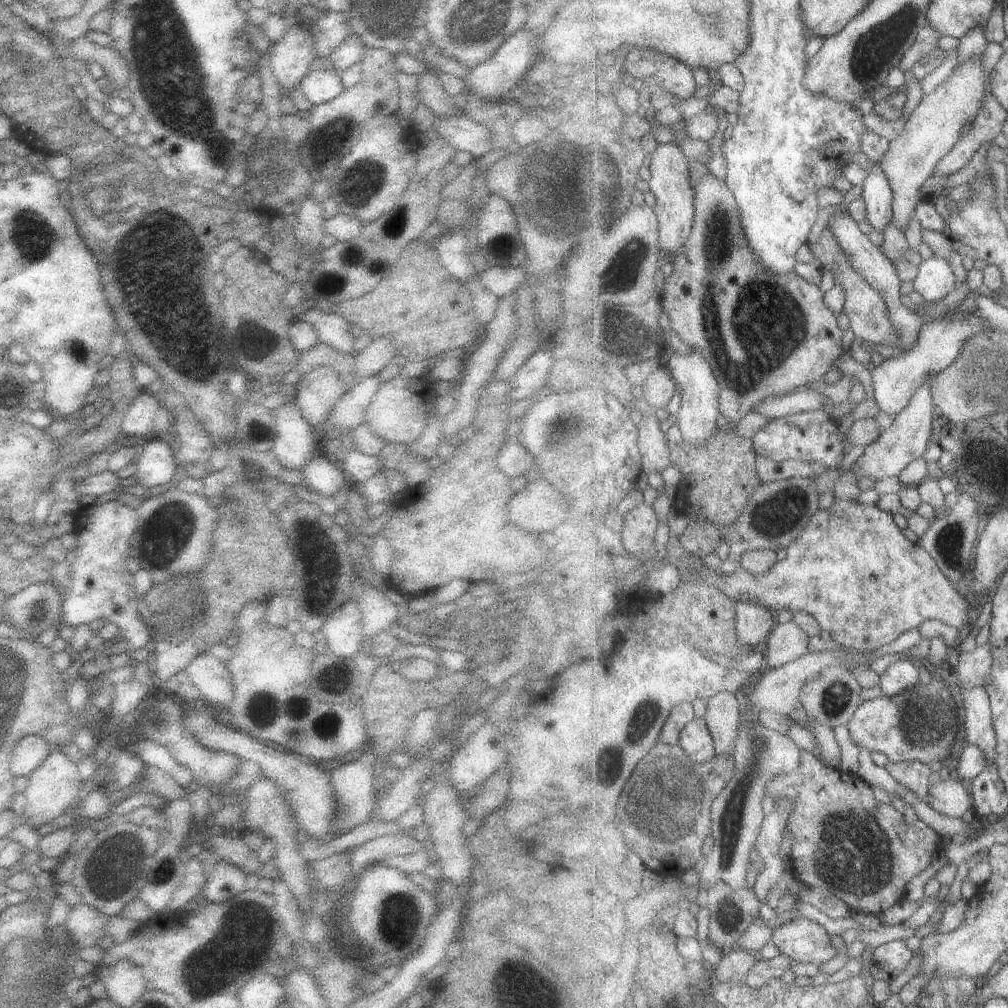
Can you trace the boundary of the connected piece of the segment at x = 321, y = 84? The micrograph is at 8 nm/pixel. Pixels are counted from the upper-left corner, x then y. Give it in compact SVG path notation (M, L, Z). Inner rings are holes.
M312 68L300 87L314 107L335 100L345 91L340 74L324 68Z

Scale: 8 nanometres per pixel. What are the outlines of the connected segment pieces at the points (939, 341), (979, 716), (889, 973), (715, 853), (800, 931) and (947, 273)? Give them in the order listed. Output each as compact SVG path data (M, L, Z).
M957 312L950 316L926 322L921 333L921 340L908 355L901 358L884 361L873 371L875 383L875 397L879 409L886 415L900 415L910 404L915 393L925 384L925 379L931 373L940 373L948 369L959 359L967 341L978 335L986 334L989 325L982 321L975 313Z
M986 686L978 688L962 688L962 696L966 709L965 742L980 746L986 752L988 768L997 764L999 743L995 720L992 710L992 701Z
M895 940L879 946L870 956L868 964L870 979L892 982L908 968L916 952L912 951L907 941Z
M746 719L741 724L735 752L734 776L710 811L713 823L712 835L715 841L711 857L706 857L706 860L710 860L710 864L706 864L703 876L710 885L726 882L734 890L747 886L748 858L752 858L752 852L748 854L748 846L760 836L760 830L767 817L764 814L766 786L776 776L784 772L790 774L800 768L802 751L792 736L766 728L759 719Z
M800 917L780 921L772 942L786 955L801 964L814 962L824 964L838 956L838 948L832 942L832 934L820 922Z
M936 255L923 261L914 281L914 288L930 303L941 302L956 290L957 285L958 276L950 260Z

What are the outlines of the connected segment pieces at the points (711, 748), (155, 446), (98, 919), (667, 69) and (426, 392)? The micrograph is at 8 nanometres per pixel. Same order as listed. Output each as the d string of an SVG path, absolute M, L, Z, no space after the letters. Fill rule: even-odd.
M698 717L682 733L682 748L696 763L705 763L717 757L714 735L705 717Z
M159 438L144 442L144 451L136 464L134 476L139 480L138 485L156 490L171 485L178 467L170 446Z
M80 902L73 907L64 926L73 942L84 949L100 945L102 938L110 935L106 932L109 920L110 917L96 908Z
M636 46L623 63L627 80L640 78L653 86L662 86L682 100L698 95L698 82L692 69L685 62L661 50L642 46Z
M396 376L394 380L382 384L378 394L374 396L368 414L366 414L366 424L376 436L380 436L387 443L398 443L409 445L422 434L426 424L436 412L437 389L440 384L430 384L420 378L402 378Z

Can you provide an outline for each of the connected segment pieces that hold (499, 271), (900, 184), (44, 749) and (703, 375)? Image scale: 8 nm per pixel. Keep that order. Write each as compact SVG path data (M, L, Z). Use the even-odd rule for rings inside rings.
M486 266L488 270L482 274L482 284L494 292L498 298L504 298L508 292L518 290L518 286L526 280L526 272L520 266Z
M972 58L964 64L958 64L951 76L932 93L924 96L906 125L906 130L891 142L890 150L881 160L894 188L893 223L904 228L904 232L910 220L917 218L924 184L963 138L964 126L975 122L978 112L982 110L988 92L988 78L982 60Z
M29 735L18 742L11 752L9 764L16 777L29 777L50 755L50 747L40 736Z
M690 348L688 358L674 356L672 358L672 370L674 378L678 382L679 390L684 397L684 404L677 416L676 423L683 433L683 440L692 446L704 446L718 430L718 418L723 414L721 404L721 386L719 377L716 376L712 362L702 350Z

